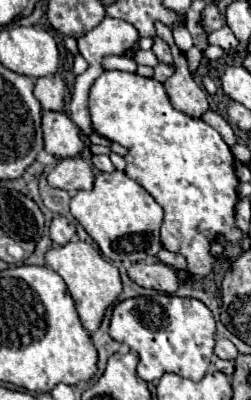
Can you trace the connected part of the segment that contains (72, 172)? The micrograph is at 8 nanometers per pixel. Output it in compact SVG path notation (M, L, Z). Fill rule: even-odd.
M78 156L76 158L64 158L48 174L48 184L52 188L60 188L60 190L66 190L66 192L92 190L92 184L94 184L92 166L86 164Z

